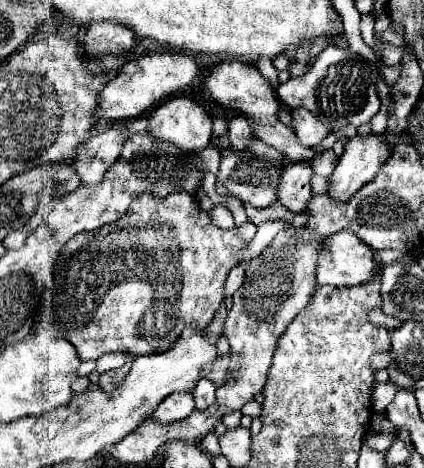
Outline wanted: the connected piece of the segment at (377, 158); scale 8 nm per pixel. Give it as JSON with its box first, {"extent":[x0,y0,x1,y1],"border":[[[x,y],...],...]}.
{"extent":[328,134,390,200],"border":[[[370,134],[370,136],[356,136],[350,138],[344,144],[344,154],[338,160],[338,166],[334,170],[334,174],[328,178],[328,194],[336,200],[350,200],[364,184],[368,184],[370,180],[374,180],[374,176],[378,174],[380,166],[390,158],[390,146],[388,146],[388,136],[386,134]]]}

